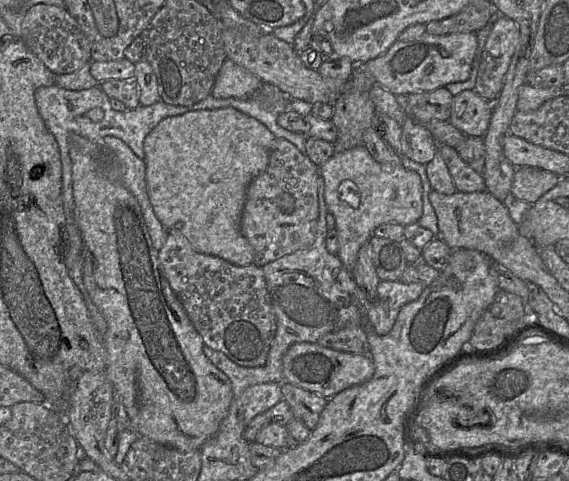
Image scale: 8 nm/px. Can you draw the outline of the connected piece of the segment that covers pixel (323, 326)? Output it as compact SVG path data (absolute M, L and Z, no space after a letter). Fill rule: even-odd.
M321 202L315 240L309 248L297 250L262 267L276 317L276 334L264 365L244 367L230 362L233 367L224 367L226 372L218 368L229 378L234 396L242 394L253 385L269 382L284 383L283 356L295 343L317 343L326 333L364 324L369 324L380 336L387 335L393 329L401 308L418 299L426 288L420 283L381 280L377 287L376 299L370 300L338 255L333 255L327 250L327 214L326 204Z

